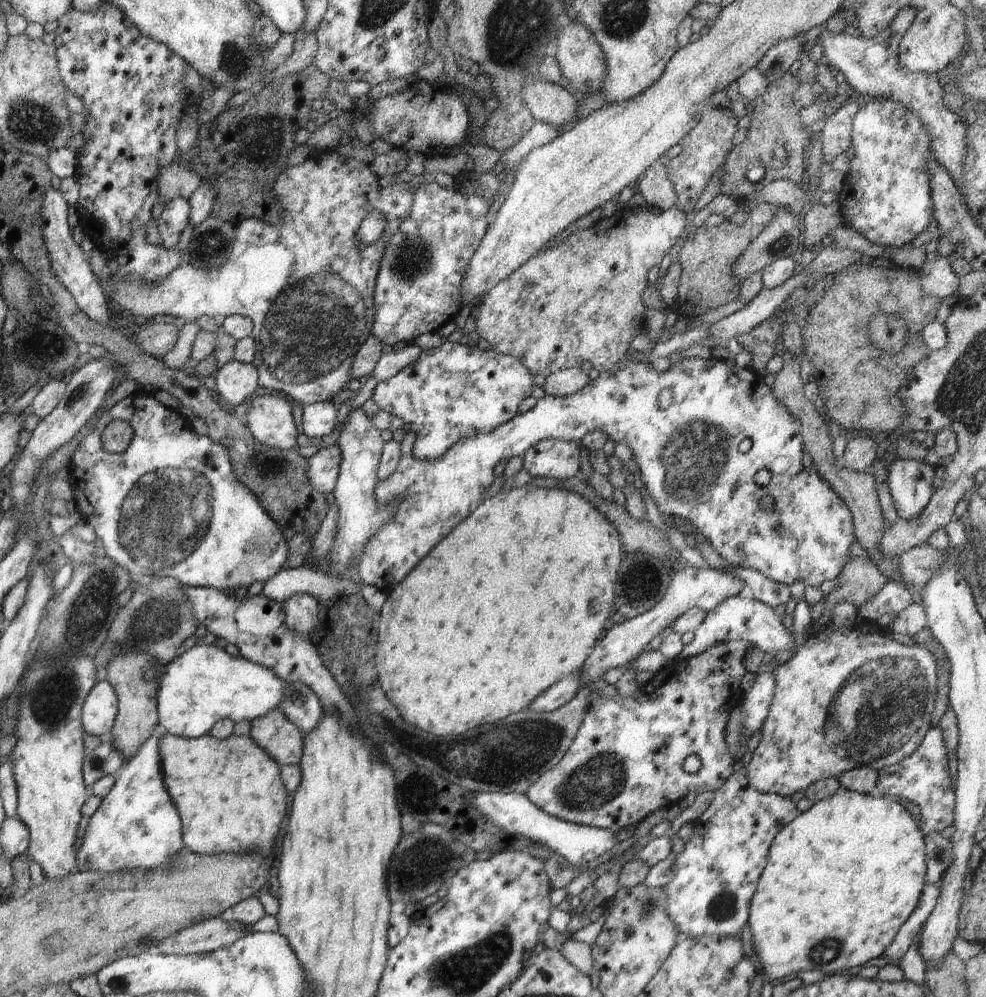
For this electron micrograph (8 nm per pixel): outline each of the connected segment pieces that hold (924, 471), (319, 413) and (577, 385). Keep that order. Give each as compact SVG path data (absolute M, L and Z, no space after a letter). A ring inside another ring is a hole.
M919 460L892 462L886 481L894 503L893 518L910 520L920 516L935 493L932 478L936 467Z
M334 402L304 404L302 430L308 438L320 440L335 430L338 406Z
M581 367L557 370L545 378L543 390L546 395L567 397L582 390L589 383L591 375L584 372Z

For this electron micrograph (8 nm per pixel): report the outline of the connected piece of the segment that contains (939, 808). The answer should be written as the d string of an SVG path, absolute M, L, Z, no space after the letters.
M931 726L924 735L920 746L910 756L902 759L898 764L890 765L878 770L877 796L894 799L906 798L920 806L921 821L917 822L922 834L942 832L944 828L952 826L955 819L955 788L948 772L948 754L943 739L943 730L939 726Z

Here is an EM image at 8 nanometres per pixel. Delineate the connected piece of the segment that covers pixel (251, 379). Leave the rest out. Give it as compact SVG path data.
M234 359L216 370L215 379L215 396L227 408L232 405L242 409L260 385L254 364L241 363Z

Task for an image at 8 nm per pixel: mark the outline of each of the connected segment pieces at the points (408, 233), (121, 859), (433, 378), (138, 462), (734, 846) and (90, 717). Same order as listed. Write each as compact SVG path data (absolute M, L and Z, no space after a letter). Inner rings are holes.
M425 182L417 189L411 213L390 237L376 277L373 294L375 319L371 331L383 345L412 343L420 334L438 331L458 314L462 307L461 282L464 271L489 227L486 219L489 206L490 202L480 195L443 188L436 182Z
M154 732L123 765L114 786L90 817L82 846L76 853L76 870L101 873L135 868L156 870L184 851L181 818L163 783L159 739Z
M446 341L439 347L423 351L414 364L406 366L392 378L379 382L371 397L380 409L402 418L404 432L412 431L415 434L412 454L417 459L438 458L455 442L502 426L519 413L520 403L525 398L532 397L533 376L523 362L513 356L496 352L494 349L480 350L475 344L468 342Z
M142 390L136 391L131 395L117 402L112 408L104 411L95 422L93 429L79 442L74 454L67 464L69 477L66 479L70 486L71 499L75 502L77 512L83 516L83 520L94 528L96 536L102 540L103 547L101 551L106 557L116 561L122 568L125 568L129 574L146 574L156 577L173 576L178 579L182 585L186 586L212 586L218 590L228 590L236 586L250 586L252 582L266 582L283 568L287 559L286 542L276 526L276 522L264 512L264 508L256 502L256 496L242 486L239 480L234 480L233 468L229 461L229 452L225 446L214 442L208 435L198 435L188 422L176 420L180 414L169 405L160 403L154 393L146 393ZM111 420L126 421L133 430L133 437L130 446L121 453L106 452L101 445L101 434L106 425Z
M744 769L732 772L730 778L715 790L714 799L708 808L693 822L693 836L685 843L684 850L676 856L676 875L671 882L665 884L665 909L676 923L680 935L690 938L712 935L740 936L742 927L749 922L750 903L760 875L767 865L770 845L776 834L799 813L790 797L761 793L748 784Z
M98 681L88 693L81 712L84 732L108 738L117 717L119 700L108 681Z

